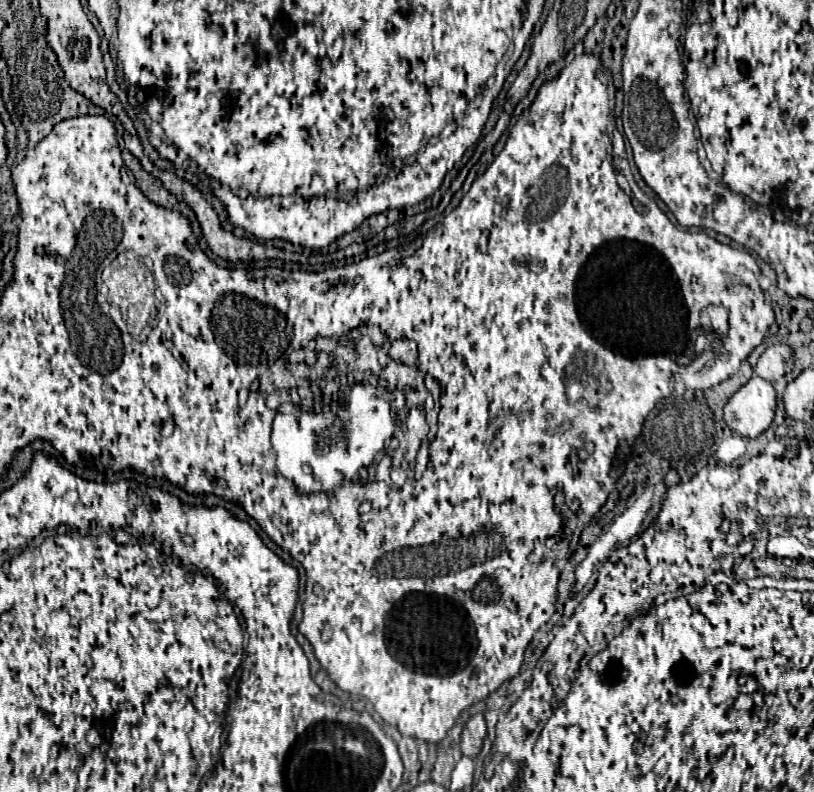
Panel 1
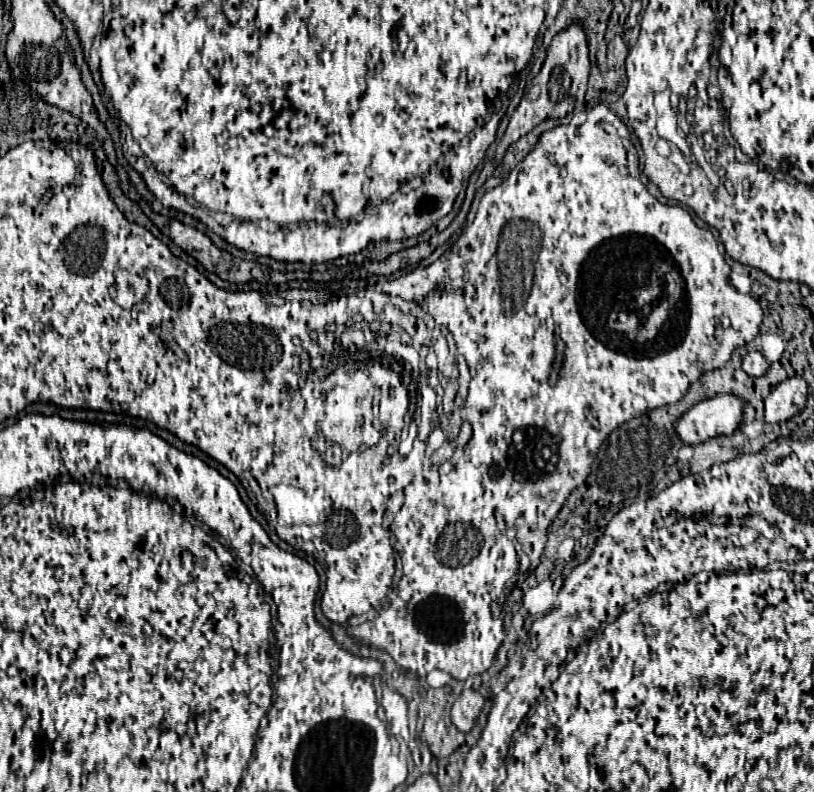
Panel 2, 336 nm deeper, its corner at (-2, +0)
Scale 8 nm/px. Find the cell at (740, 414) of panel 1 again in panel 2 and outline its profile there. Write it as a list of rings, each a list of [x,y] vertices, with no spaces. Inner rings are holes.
[[[716,395],[696,403],[676,421],[678,437],[688,445],[708,441],[708,437],[730,435],[740,427],[744,401],[738,395]]]

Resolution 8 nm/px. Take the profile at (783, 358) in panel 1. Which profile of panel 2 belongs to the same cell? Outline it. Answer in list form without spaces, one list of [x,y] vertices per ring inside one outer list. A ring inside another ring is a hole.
[[[748,351],[742,357],[742,369],[752,377],[760,377],[768,371],[768,363],[760,351]]]

